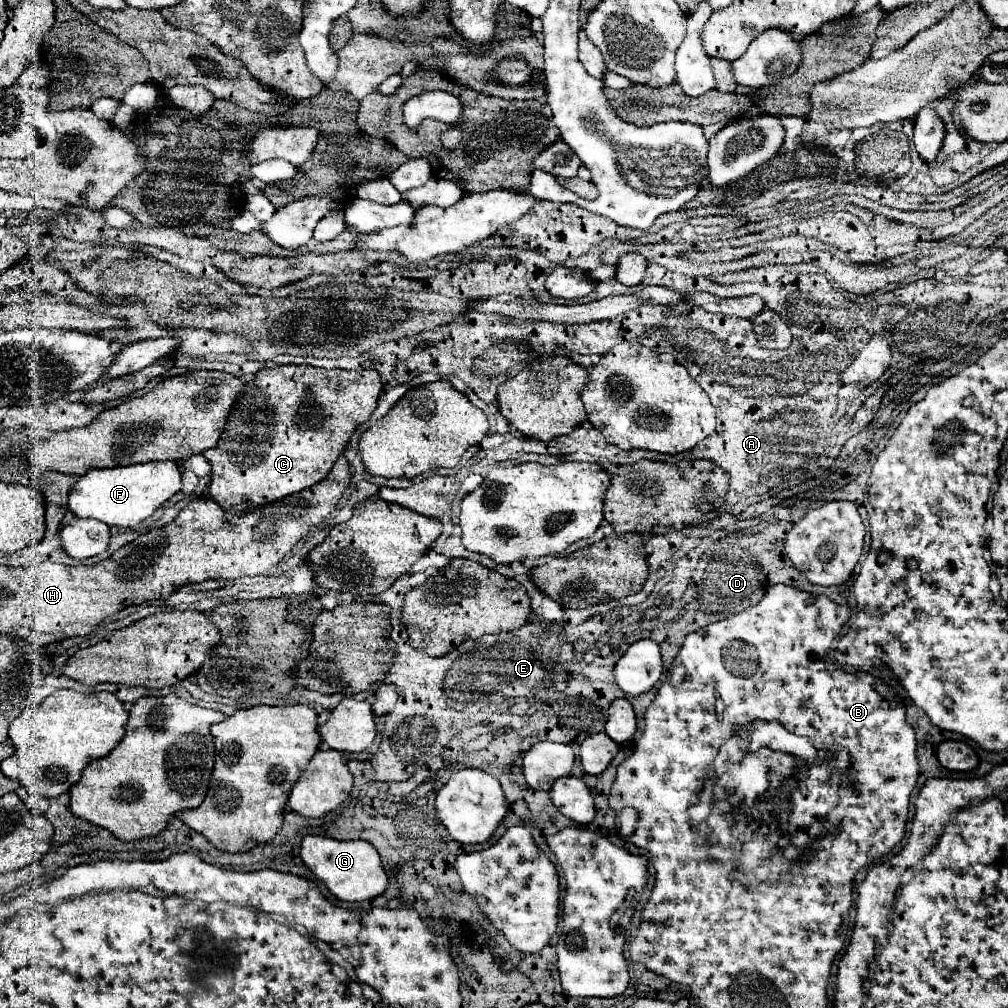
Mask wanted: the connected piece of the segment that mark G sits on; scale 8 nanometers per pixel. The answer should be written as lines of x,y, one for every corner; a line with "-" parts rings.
306,835
302,841
300,857
304,865
326,883
330,893
340,901
366,901
382,895
388,887
388,875
382,867
376,847
368,841
338,841
320,835

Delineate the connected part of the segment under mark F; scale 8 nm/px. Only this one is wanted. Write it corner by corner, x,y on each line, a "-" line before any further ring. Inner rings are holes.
150,461
144,465
128,465
114,469
94,469
80,477
70,491
68,507
76,517
98,519
116,527
136,527
148,519
166,499
182,489
182,477
176,461

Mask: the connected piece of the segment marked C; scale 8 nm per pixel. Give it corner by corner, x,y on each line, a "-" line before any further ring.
310,365
260,369
232,405
218,445
202,455
212,467
208,497
238,515
308,489
330,473
352,433
376,409
382,391
374,369
344,371

